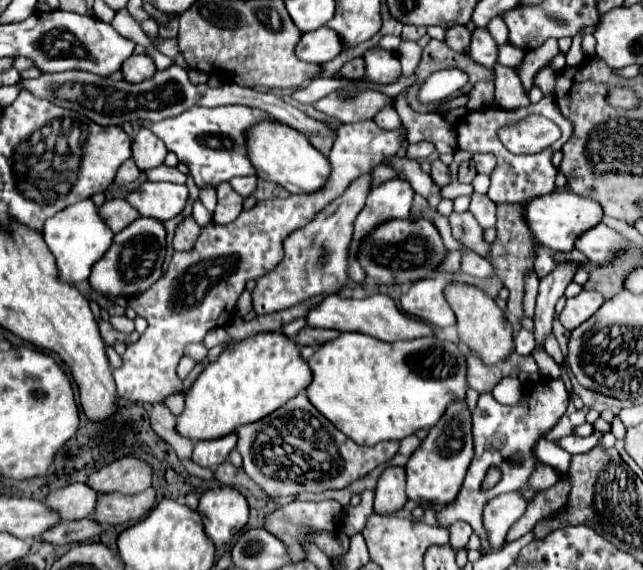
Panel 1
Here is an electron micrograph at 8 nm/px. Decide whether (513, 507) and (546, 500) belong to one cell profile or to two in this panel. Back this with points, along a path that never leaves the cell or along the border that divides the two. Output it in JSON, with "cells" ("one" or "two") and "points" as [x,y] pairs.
{"cells":"two","points":[[506,542],[506,536],[509,532],[509,529],[525,514],[525,511],[527,510],[529,503]]}

